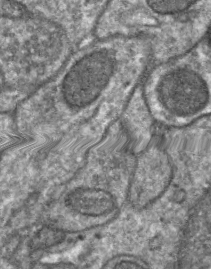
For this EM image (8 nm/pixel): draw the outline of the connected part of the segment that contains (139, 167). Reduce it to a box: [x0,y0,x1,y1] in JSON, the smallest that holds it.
[127,143,172,209]

